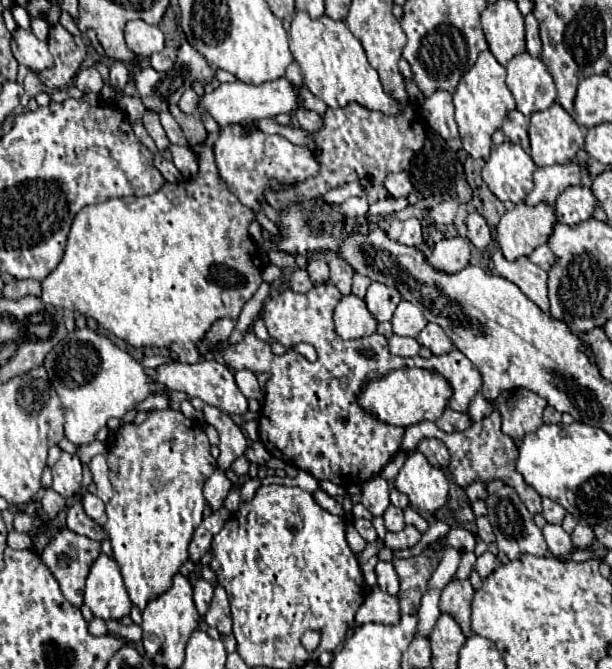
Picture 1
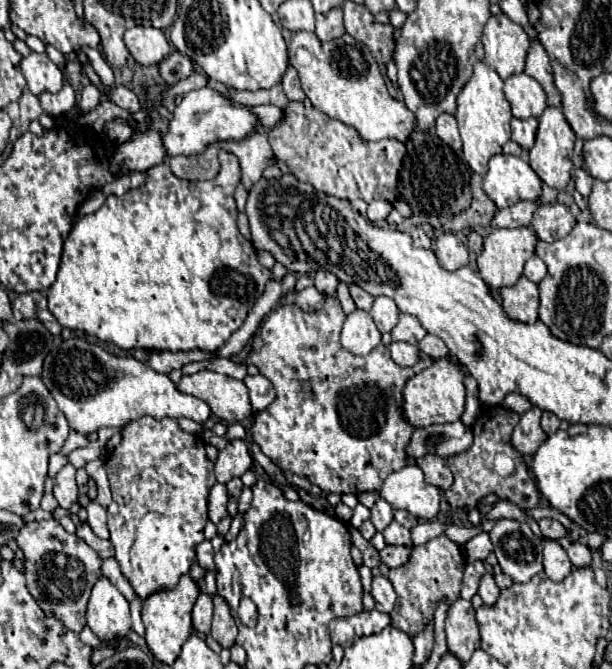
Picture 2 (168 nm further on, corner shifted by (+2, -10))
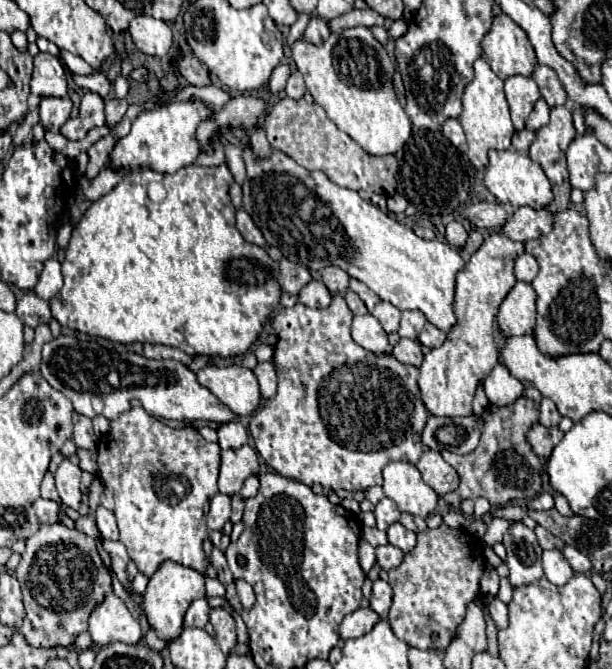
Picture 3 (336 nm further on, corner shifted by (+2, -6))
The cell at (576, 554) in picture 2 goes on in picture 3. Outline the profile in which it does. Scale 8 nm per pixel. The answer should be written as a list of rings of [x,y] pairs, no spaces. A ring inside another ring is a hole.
[[[565,546],[561,552],[563,552],[563,556],[567,558],[567,562],[571,564],[573,572],[581,572],[581,574],[589,574],[589,572],[591,572],[591,562],[589,562],[589,558],[587,558],[585,554],[581,554],[577,548]]]

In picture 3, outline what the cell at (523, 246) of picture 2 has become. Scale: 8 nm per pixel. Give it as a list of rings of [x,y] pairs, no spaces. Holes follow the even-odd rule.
[[[493,232],[485,238],[481,248],[469,258],[469,262],[457,274],[455,302],[453,302],[457,324],[447,332],[447,340],[443,342],[443,346],[433,348],[429,354],[425,354],[425,360],[419,368],[421,396],[423,396],[423,402],[427,404],[427,410],[433,416],[469,416],[469,414],[473,414],[471,404],[475,398],[475,390],[481,384],[481,380],[485,380],[491,374],[491,368],[495,368],[495,364],[499,362],[499,350],[495,344],[495,314],[497,314],[503,298],[507,296],[507,292],[517,282],[515,274],[513,274],[513,264],[517,260],[517,256],[521,256],[523,252],[525,252],[525,248],[521,242],[513,242],[507,236],[503,236],[501,232]]]

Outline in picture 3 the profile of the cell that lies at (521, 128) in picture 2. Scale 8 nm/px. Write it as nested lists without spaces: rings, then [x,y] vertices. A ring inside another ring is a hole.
[[[539,98],[533,112],[531,112],[531,116],[529,116],[529,120],[527,120],[527,128],[537,132],[541,126],[547,124],[547,120],[549,120],[549,106],[543,98]]]

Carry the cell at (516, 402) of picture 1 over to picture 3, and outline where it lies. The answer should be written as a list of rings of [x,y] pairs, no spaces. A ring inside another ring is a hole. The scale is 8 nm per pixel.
[[[535,424],[535,426],[529,430],[527,440],[529,440],[529,444],[533,446],[533,452],[535,452],[539,458],[547,460],[547,458],[551,456],[553,448],[561,441],[563,436],[564,432],[558,427],[545,428],[545,426],[541,426],[541,424]]]

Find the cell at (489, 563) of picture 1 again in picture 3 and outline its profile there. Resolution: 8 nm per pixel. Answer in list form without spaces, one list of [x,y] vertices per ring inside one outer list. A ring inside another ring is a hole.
[[[495,598],[495,600],[489,604],[487,612],[489,612],[491,620],[495,622],[495,626],[497,626],[499,630],[501,630],[501,628],[507,628],[507,624],[509,624],[509,618],[507,618],[507,606],[505,606],[499,598]]]

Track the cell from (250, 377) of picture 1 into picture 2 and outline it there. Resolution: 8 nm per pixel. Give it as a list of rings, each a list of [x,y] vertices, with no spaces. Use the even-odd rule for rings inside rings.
[[[257,374],[257,376],[245,376],[243,382],[245,382],[245,386],[249,388],[251,406],[253,406],[255,412],[265,410],[265,408],[273,402],[275,390],[273,390],[271,382],[269,382],[265,376],[261,376],[261,374]]]

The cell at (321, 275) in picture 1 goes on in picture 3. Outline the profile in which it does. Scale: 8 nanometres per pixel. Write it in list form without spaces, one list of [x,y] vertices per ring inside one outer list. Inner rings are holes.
[[[327,266],[321,270],[323,282],[329,288],[331,294],[345,294],[347,286],[349,286],[349,274],[345,270],[341,270],[339,266]]]

